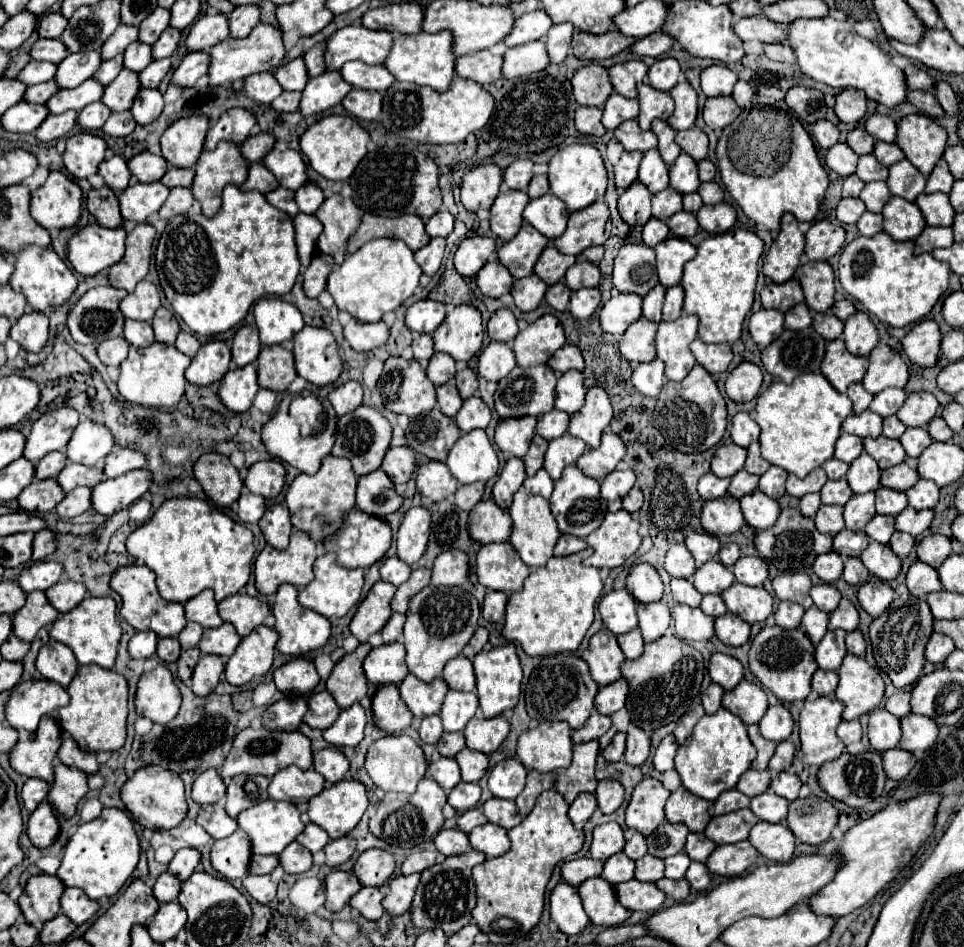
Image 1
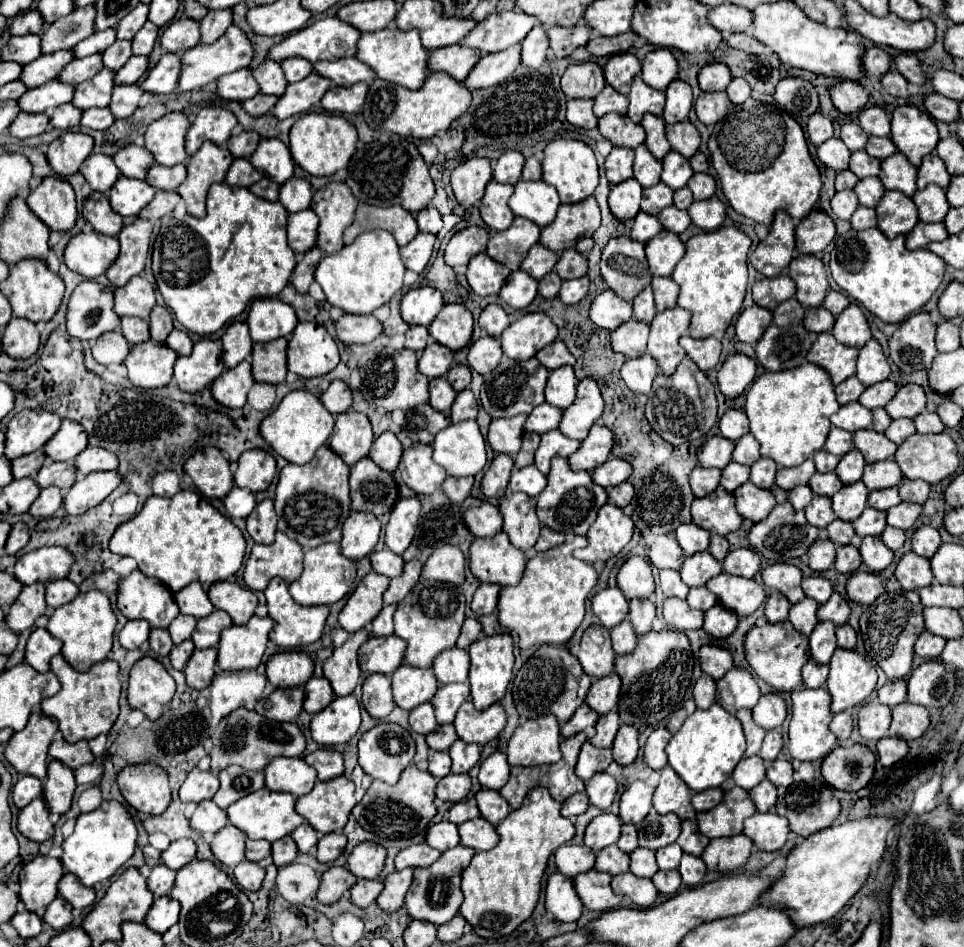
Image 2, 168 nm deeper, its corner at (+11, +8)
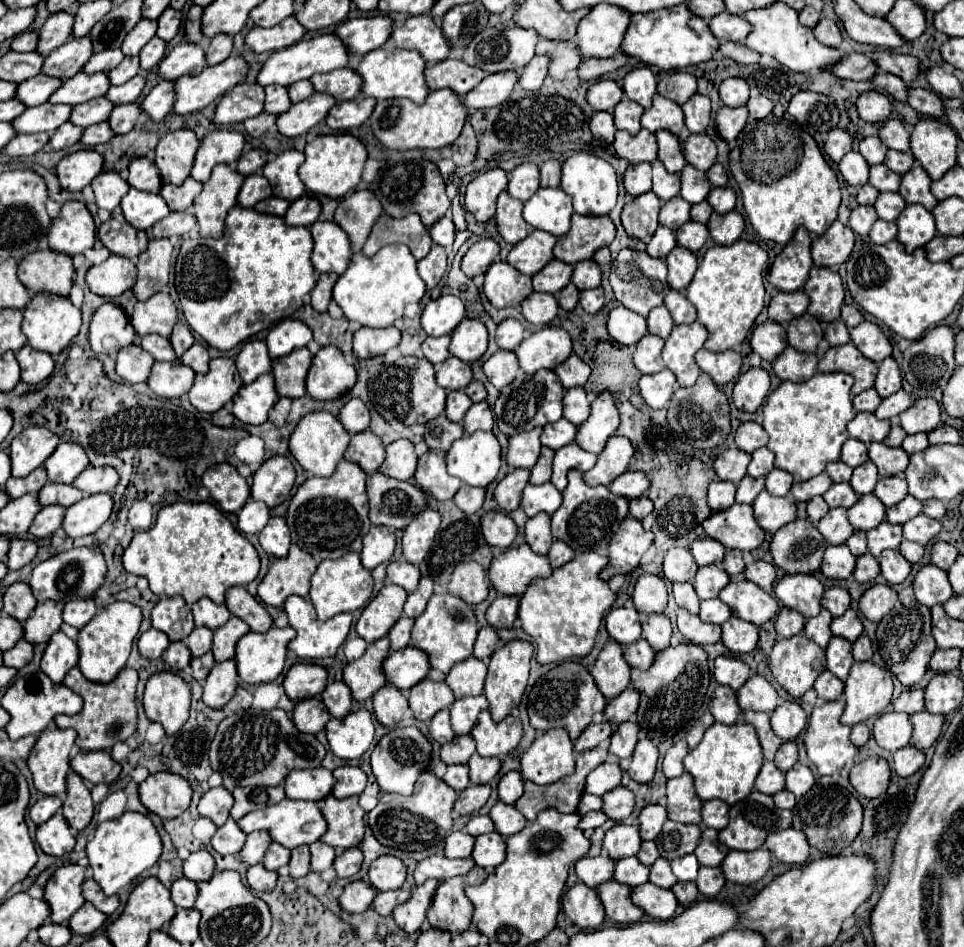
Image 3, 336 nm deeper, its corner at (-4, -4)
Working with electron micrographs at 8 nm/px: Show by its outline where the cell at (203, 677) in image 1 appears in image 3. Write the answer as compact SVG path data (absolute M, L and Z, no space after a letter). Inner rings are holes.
M225 660L213 666L203 688L203 702L209 708L223 708L235 694L237 688L237 666L235 660Z

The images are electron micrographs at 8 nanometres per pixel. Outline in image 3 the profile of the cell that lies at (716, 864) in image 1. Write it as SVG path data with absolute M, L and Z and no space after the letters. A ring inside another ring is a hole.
M759 848L753 852L739 852L739 850L729 850L725 856L721 870L725 878L733 884L755 884L761 880L771 868L771 854L767 848Z

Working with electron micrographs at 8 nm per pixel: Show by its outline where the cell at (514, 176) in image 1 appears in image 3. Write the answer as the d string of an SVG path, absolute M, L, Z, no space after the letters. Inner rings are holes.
M525 162L513 170L507 192L513 198L519 198L521 202L525 202L527 198L531 198L533 192L537 192L537 188L539 188L539 168L537 164Z

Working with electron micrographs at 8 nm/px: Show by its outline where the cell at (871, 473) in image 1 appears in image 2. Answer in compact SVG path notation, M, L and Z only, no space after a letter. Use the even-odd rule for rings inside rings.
M850 450L840 458L840 462L836 466L836 474L844 484L852 484L862 478L864 466L866 466L864 456L858 450Z

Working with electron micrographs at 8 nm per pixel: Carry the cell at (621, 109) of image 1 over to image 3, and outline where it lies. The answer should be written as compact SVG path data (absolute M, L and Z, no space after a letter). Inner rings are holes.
M623 98L615 110L613 110L613 116L615 116L615 126L619 130L627 130L629 134L637 134L641 130L641 114L643 114L643 108L629 100L629 98Z

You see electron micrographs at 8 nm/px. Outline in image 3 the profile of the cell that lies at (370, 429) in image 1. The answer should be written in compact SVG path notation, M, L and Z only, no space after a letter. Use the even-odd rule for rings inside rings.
M371 430L359 432L351 438L349 460L357 462L365 472L375 472L385 460L385 446Z

